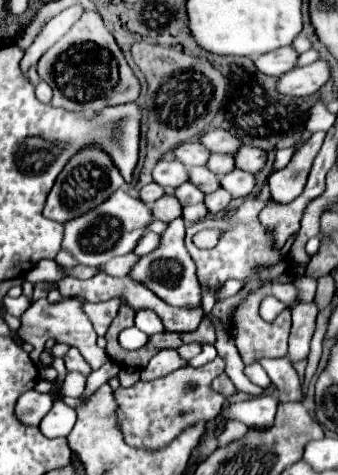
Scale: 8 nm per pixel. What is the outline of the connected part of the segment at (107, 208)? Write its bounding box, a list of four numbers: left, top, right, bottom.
[62,188,154,266]

